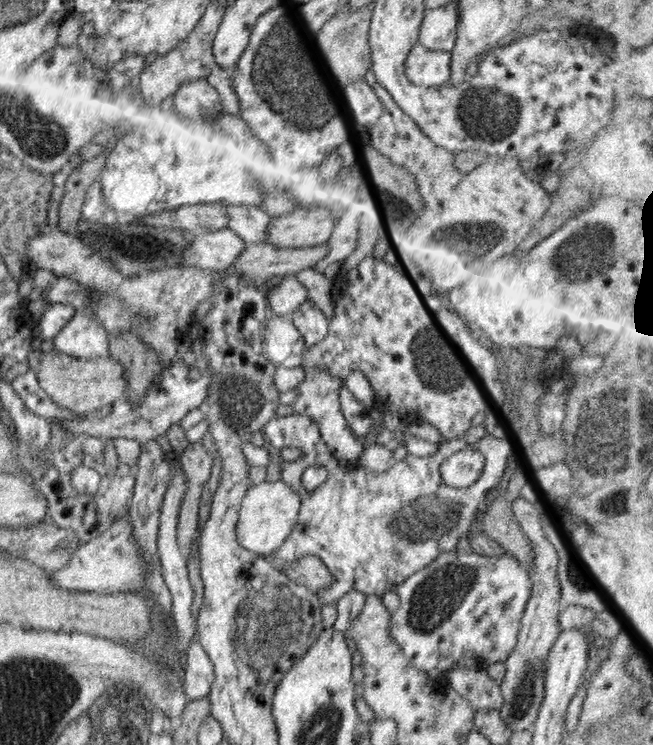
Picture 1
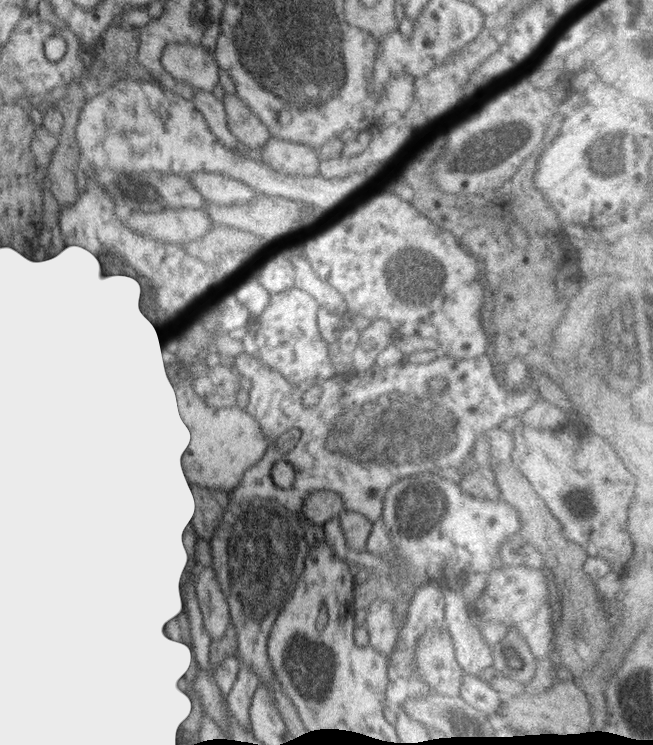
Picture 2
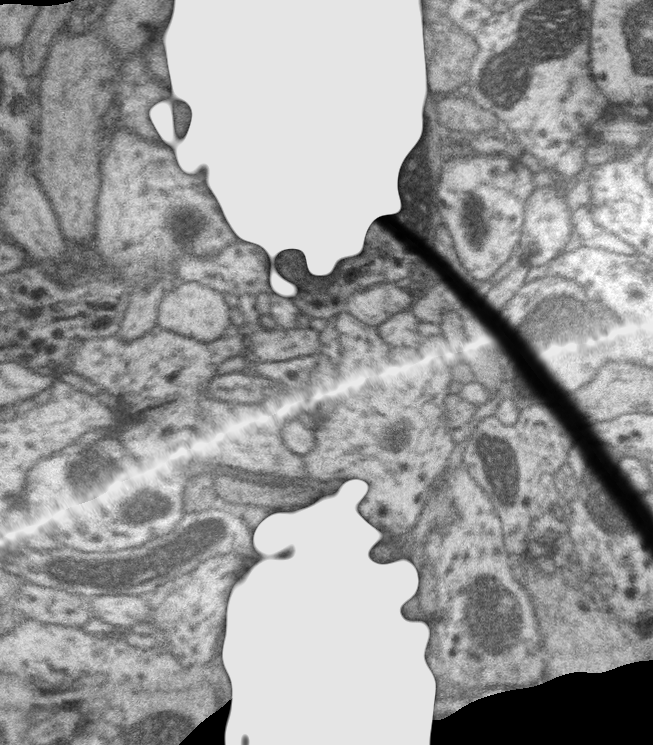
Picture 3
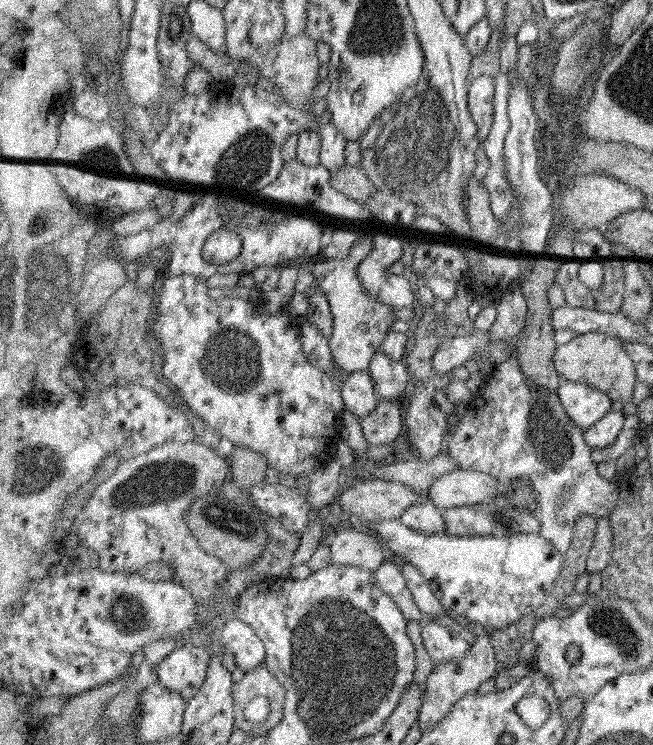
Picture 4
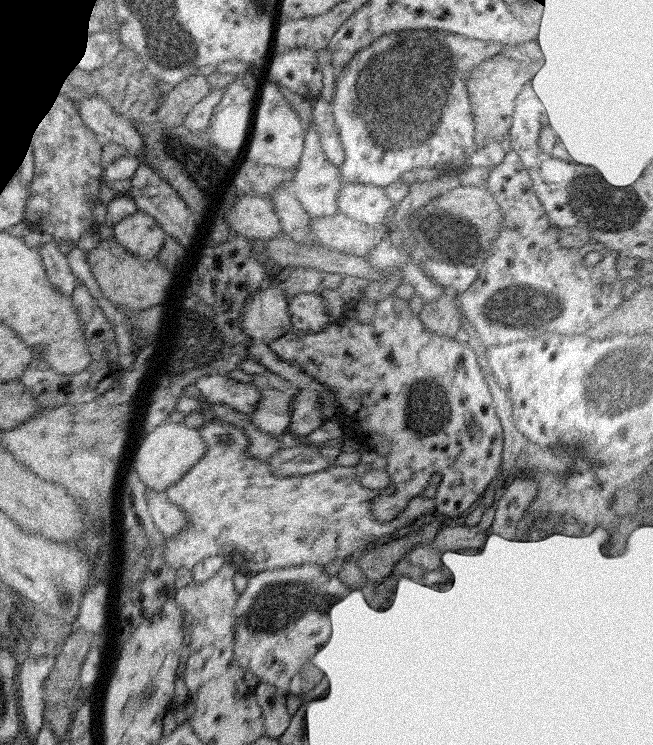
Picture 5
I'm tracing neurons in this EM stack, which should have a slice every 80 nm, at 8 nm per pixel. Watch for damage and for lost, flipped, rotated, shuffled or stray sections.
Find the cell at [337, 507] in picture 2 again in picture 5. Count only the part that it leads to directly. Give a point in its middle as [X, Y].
[169, 520]

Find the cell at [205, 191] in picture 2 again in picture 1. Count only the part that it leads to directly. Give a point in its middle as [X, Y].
[249, 223]

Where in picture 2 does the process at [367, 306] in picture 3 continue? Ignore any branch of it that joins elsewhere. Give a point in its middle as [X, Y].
[249, 291]

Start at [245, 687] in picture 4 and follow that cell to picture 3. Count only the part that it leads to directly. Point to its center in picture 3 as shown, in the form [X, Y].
[616, 391]

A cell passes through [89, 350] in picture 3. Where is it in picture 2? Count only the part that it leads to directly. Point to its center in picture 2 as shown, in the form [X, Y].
[378, 423]

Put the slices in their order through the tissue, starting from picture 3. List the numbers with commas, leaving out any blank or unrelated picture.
3, 5, 1, 4, 2

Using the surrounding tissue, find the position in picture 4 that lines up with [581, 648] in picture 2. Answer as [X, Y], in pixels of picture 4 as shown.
[111, 18]

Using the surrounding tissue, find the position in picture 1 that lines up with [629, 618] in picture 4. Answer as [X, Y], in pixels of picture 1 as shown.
[20, 141]

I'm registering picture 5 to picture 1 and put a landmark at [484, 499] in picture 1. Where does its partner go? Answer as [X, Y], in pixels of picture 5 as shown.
[382, 544]

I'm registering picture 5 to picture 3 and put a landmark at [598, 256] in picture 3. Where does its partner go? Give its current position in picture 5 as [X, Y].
[349, 30]

